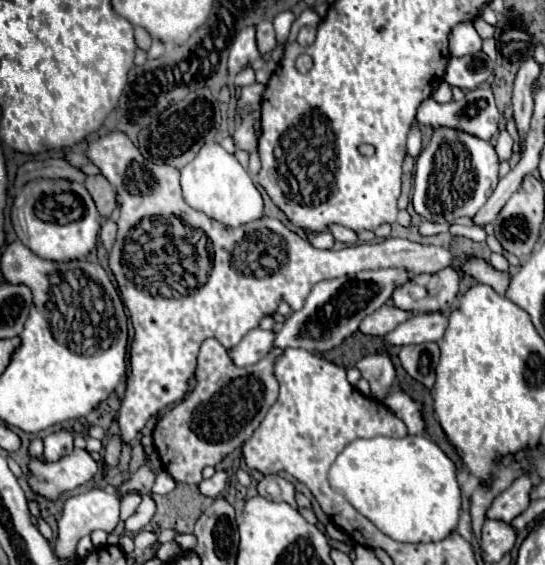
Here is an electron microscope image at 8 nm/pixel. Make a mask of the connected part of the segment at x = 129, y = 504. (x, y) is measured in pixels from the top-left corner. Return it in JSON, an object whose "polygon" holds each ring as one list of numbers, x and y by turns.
{"polygon":[[132,492,132,495,124,495,121,499,120,520,126,521,141,503,142,496]]}

